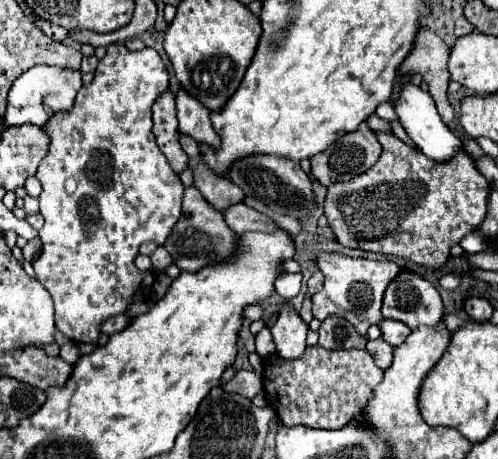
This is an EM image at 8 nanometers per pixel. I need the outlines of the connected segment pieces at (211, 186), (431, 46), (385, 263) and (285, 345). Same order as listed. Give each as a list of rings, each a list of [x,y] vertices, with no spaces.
[[[200,164],[194,168],[194,186],[216,210],[226,210],[234,204],[244,202],[246,198],[244,192],[228,178],[216,178],[216,174],[208,174],[208,170],[204,170]]]
[[[420,26],[410,54],[400,64],[400,68],[402,68],[400,72],[422,74],[422,78],[428,82],[428,92],[434,98],[434,102],[438,106],[446,104],[446,120],[444,122],[452,124],[456,120],[456,110],[452,108],[448,94],[446,94],[448,80],[450,80],[450,74],[446,70],[448,56],[450,56],[448,44],[438,34],[428,30],[426,26]]]
[[[322,252],[316,258],[318,270],[324,274],[324,286],[320,292],[312,296],[312,312],[314,318],[324,320],[328,314],[340,314],[348,318],[348,322],[354,322],[356,330],[366,336],[366,330],[370,324],[380,324],[382,314],[382,296],[386,286],[396,278],[400,268],[392,260],[366,260],[366,258],[350,258],[338,252]]]
[[[284,304],[272,324],[272,336],[276,342],[276,352],[282,358],[300,358],[306,348],[306,334],[310,326],[298,316],[292,304]]]

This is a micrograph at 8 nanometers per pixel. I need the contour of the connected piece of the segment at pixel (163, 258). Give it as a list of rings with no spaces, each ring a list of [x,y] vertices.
[[[158,246],[150,258],[152,268],[154,268],[156,272],[164,272],[164,270],[172,264],[172,256],[166,252],[166,248],[164,248],[164,246]]]

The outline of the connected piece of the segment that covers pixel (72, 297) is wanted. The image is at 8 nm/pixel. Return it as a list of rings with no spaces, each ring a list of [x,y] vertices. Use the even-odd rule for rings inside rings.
[[[116,42],[116,44],[110,44],[108,46],[108,52],[106,56],[98,62],[98,68],[94,72],[94,80],[88,84],[88,86],[82,86],[82,90],[78,92],[76,96],[76,102],[74,106],[68,110],[68,112],[60,112],[56,116],[52,116],[44,126],[42,130],[46,132],[48,136],[48,152],[44,156],[44,160],[40,162],[38,170],[36,170],[36,178],[42,182],[42,194],[40,194],[40,214],[44,216],[44,226],[40,228],[40,240],[42,240],[42,254],[38,260],[32,262],[34,266],[34,274],[36,278],[44,284],[44,288],[50,292],[52,300],[54,300],[54,306],[56,306],[56,328],[68,336],[70,340],[74,342],[84,342],[84,344],[98,344],[98,338],[100,338],[100,326],[104,320],[116,316],[116,314],[122,314],[126,312],[126,308],[134,302],[142,302],[146,298],[146,292],[150,290],[150,286],[154,284],[154,272],[140,272],[136,266],[134,266],[134,258],[138,254],[138,248],[142,242],[146,240],[154,240],[156,244],[164,244],[174,228],[174,224],[178,222],[180,218],[180,208],[182,208],[182,192],[184,192],[184,186],[178,178],[178,174],[170,168],[166,156],[160,152],[160,148],[156,146],[156,140],[154,140],[154,134],[152,134],[152,102],[158,98],[158,94],[162,94],[164,90],[168,88],[168,72],[166,72],[166,66],[160,58],[160,54],[154,50],[154,48],[144,48],[140,52],[130,52],[126,50],[124,44]],[[66,178],[76,178],[78,182],[78,188],[68,194],[66,188],[64,188],[64,182]]]

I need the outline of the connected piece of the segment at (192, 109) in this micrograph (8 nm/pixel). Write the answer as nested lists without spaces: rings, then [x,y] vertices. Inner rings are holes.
[[[180,88],[176,94],[176,116],[180,122],[180,132],[192,136],[196,142],[216,142],[208,108],[184,88]]]

